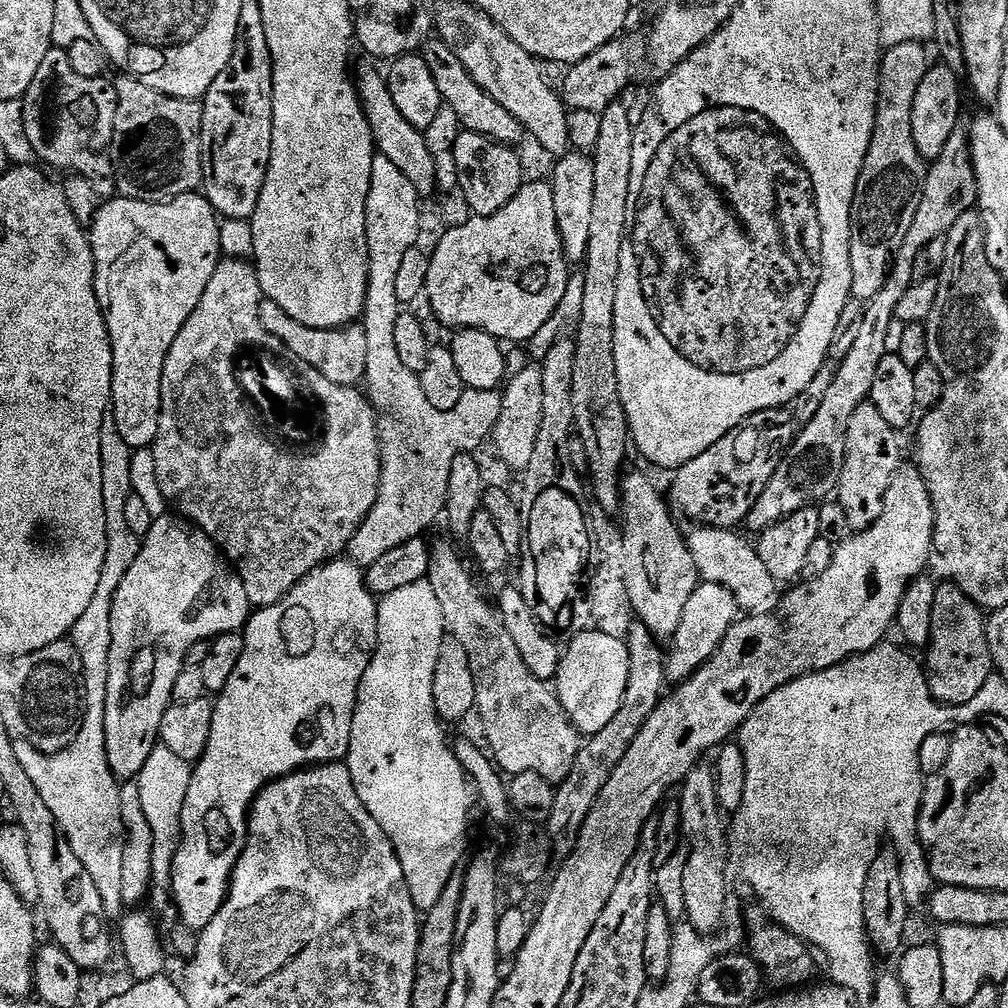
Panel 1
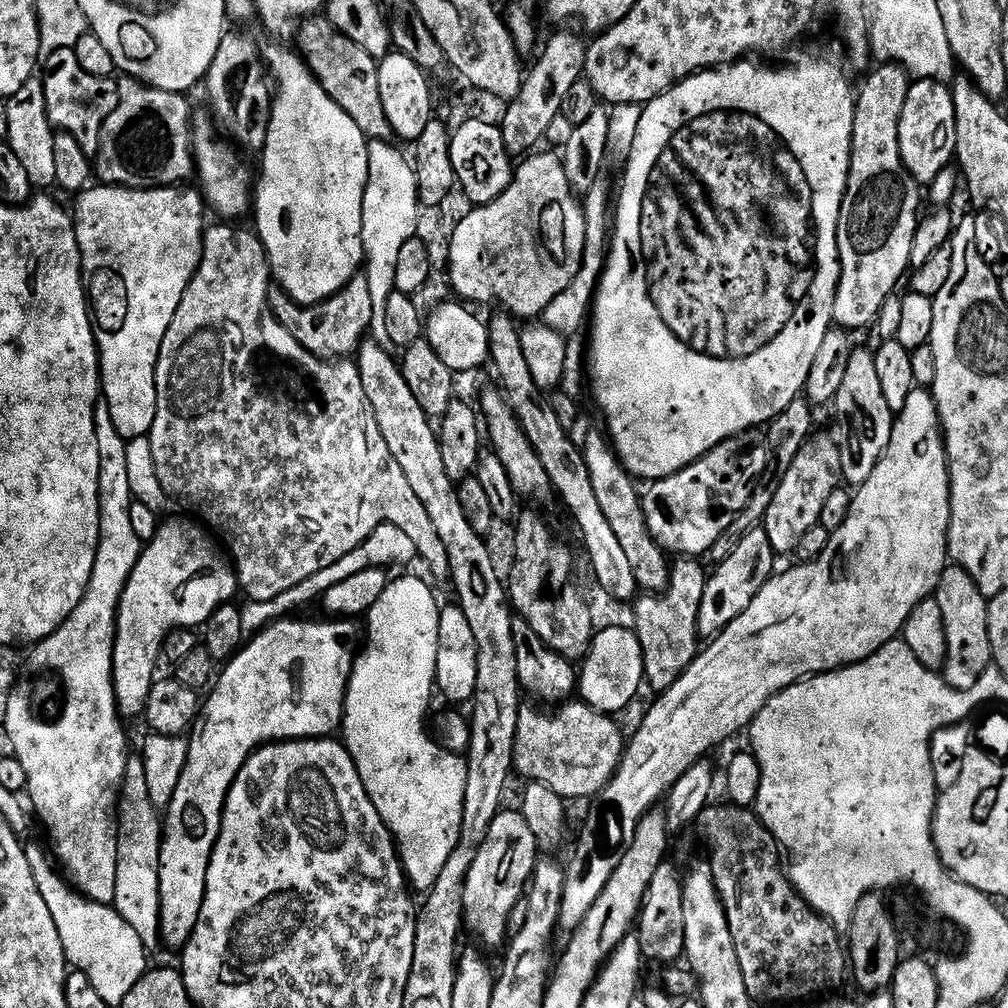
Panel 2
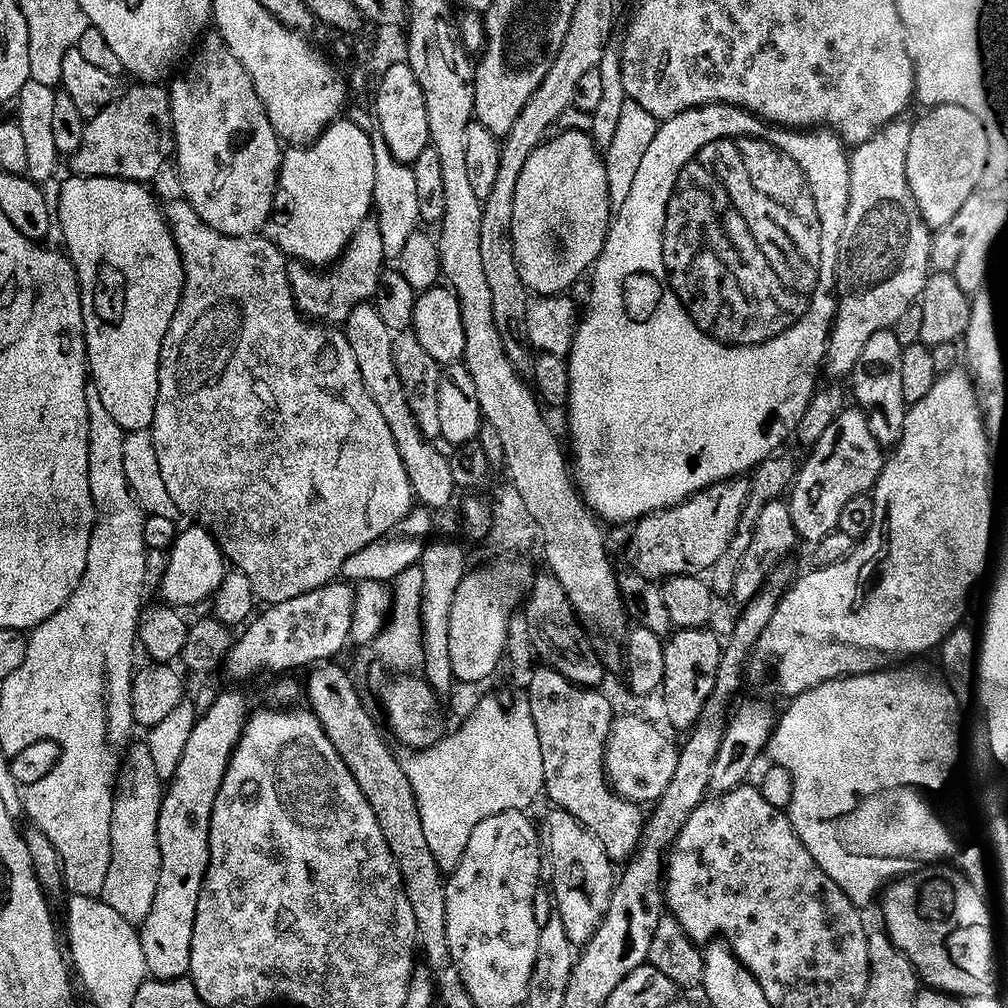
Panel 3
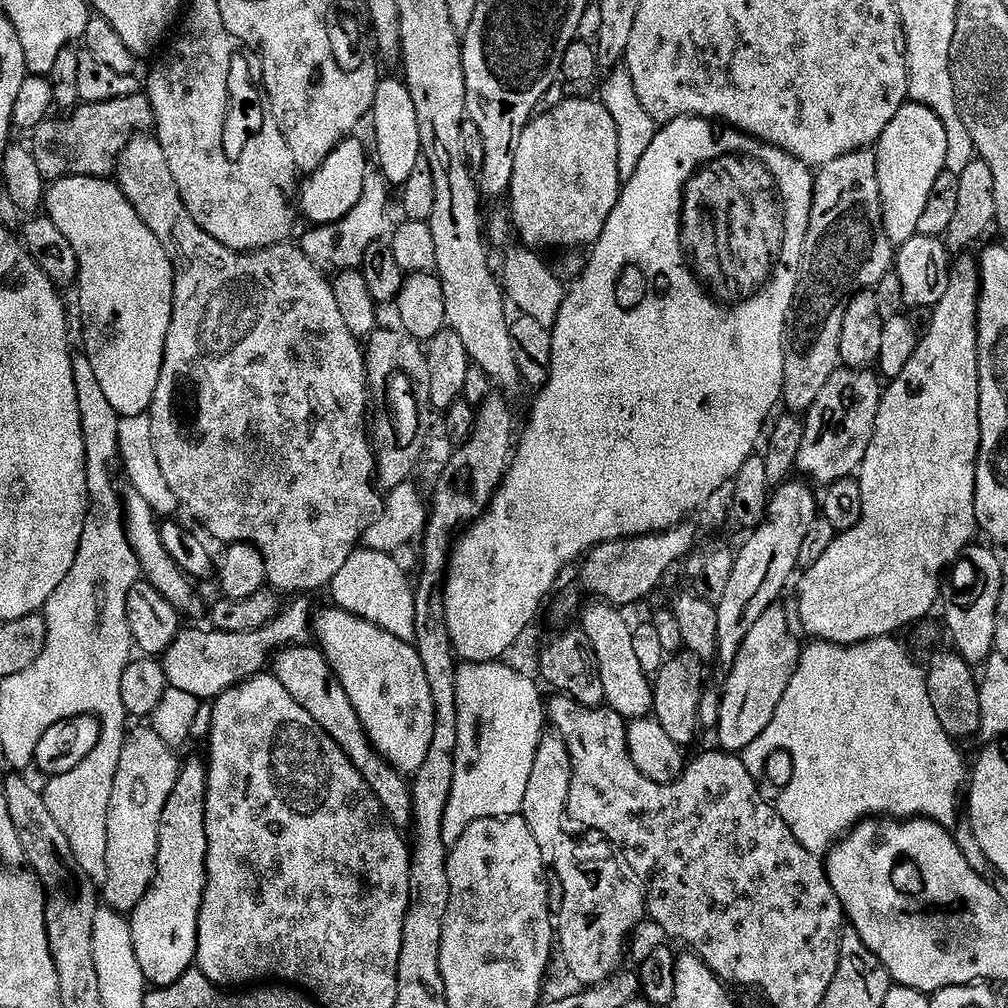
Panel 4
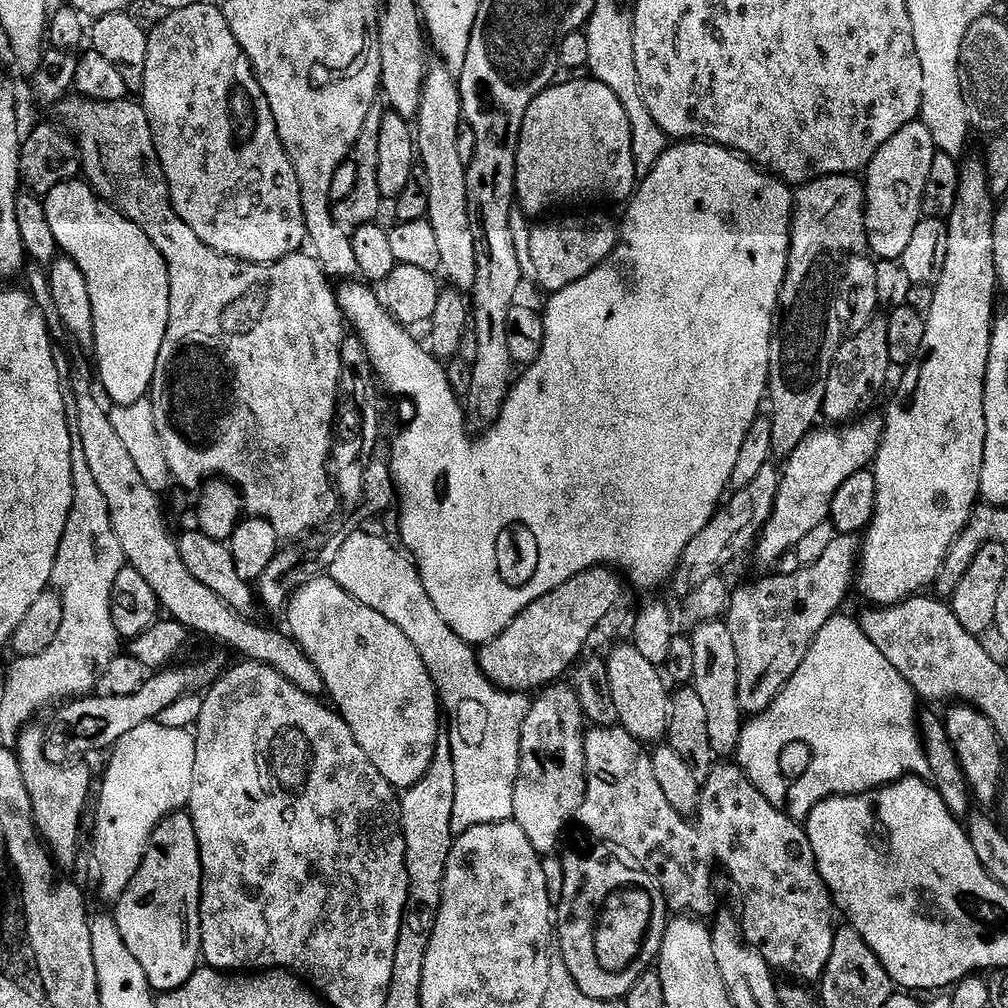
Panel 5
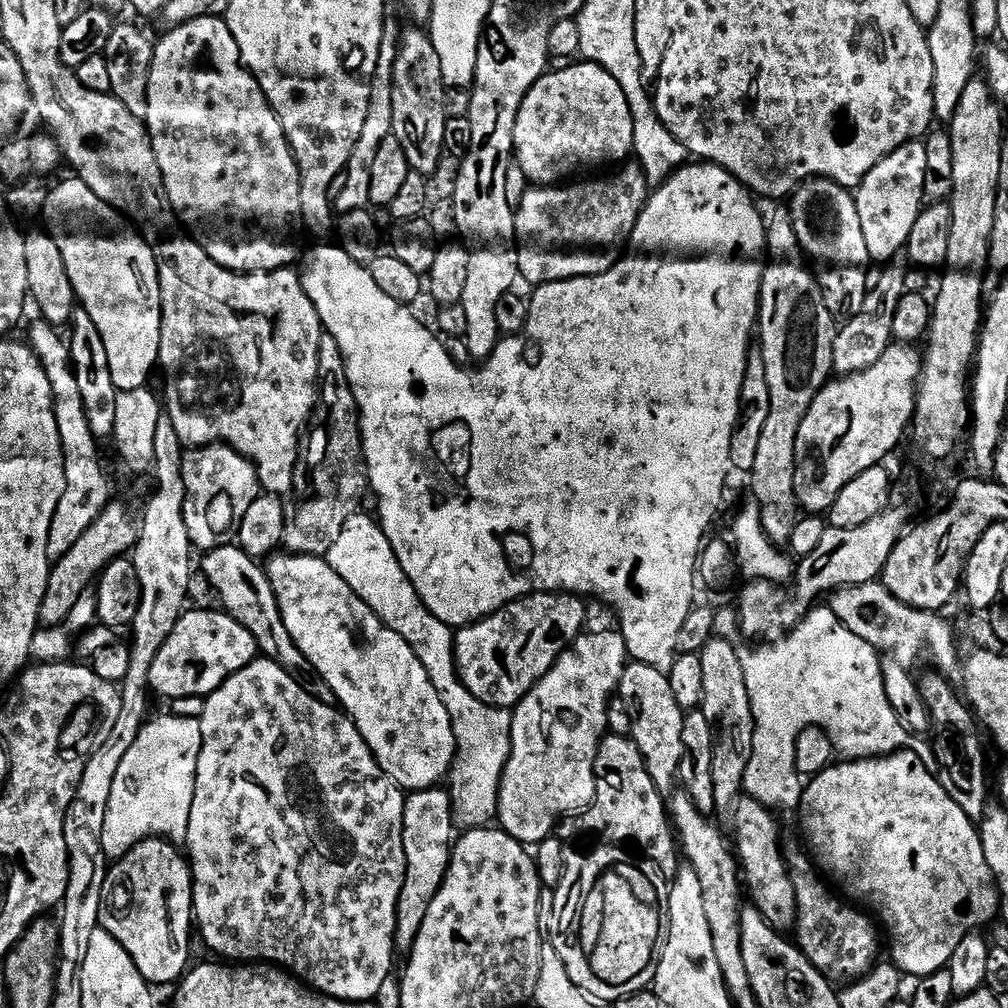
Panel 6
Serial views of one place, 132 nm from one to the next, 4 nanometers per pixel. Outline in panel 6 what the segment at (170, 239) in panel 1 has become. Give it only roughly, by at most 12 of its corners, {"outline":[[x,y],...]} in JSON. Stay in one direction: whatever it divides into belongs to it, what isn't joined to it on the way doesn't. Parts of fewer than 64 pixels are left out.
{"outline":[[78,178],[44,204],[117,392],[158,368],[156,256]]}

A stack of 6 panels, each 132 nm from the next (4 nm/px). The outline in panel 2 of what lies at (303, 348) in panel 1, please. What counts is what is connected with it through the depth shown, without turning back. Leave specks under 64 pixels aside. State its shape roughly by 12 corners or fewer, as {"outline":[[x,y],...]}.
{"outline":[[358,274],[321,304],[269,295],[278,322],[310,354],[351,357],[374,318]]}

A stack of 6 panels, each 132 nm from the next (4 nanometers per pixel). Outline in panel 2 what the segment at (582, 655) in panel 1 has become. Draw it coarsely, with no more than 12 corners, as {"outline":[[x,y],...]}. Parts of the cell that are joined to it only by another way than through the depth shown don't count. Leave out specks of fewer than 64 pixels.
{"outline":[[632,628],[607,633],[578,672],[589,708],[617,714],[645,683]]}

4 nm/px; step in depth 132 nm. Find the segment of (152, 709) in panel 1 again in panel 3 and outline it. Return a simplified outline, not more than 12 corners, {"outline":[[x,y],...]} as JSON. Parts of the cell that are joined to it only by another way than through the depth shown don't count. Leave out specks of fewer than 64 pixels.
{"outline":[[196,522],[175,529],[150,600],[211,609],[230,578],[225,549]]}

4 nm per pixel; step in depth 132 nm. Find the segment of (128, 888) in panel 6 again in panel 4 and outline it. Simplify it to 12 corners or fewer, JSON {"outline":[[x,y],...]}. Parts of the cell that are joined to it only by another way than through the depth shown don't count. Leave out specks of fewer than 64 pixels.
{"outline":[[203,759],[184,760],[156,876],[130,913],[165,988],[196,963],[206,874]]}

